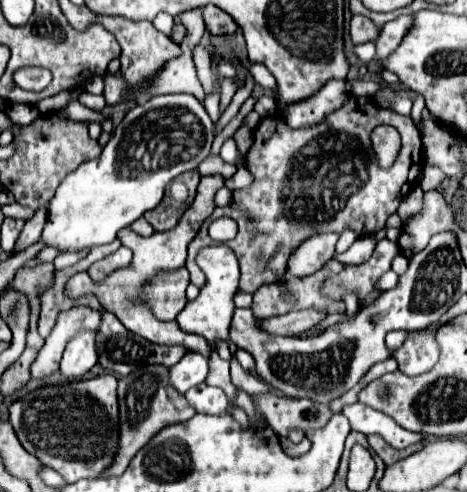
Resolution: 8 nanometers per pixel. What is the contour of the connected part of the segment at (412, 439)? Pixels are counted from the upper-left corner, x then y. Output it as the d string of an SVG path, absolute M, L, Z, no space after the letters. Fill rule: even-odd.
M360 402L346 404L342 408L342 414L350 420L352 430L362 432L366 436L368 434L378 434L378 436L382 436L386 440L386 444L390 444L396 450L402 450L402 448L406 448L410 444L416 444L416 442L420 442L424 438L422 434L400 428L384 412L378 412L378 410L366 406L366 404L360 404Z

